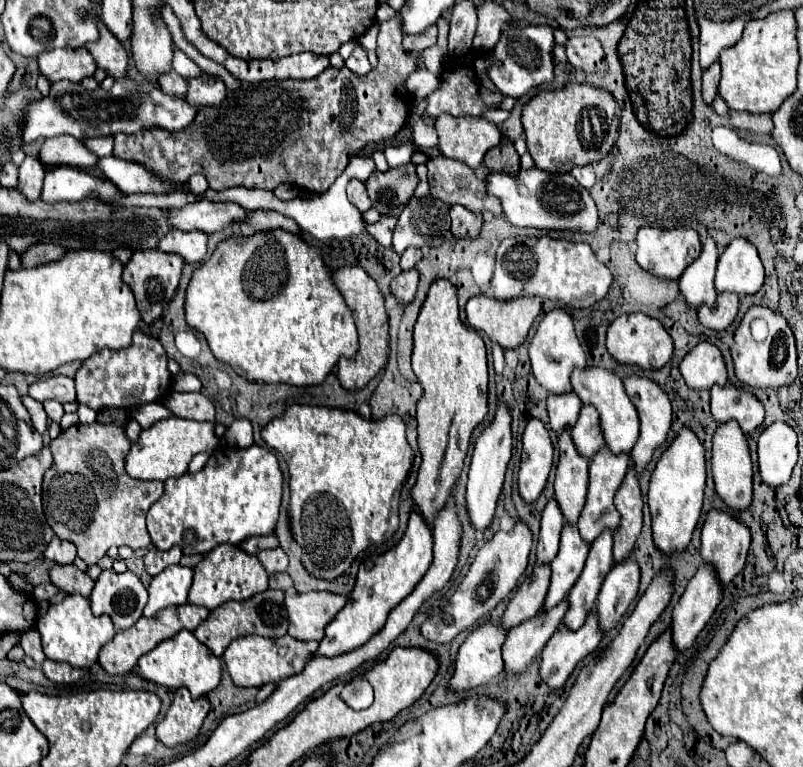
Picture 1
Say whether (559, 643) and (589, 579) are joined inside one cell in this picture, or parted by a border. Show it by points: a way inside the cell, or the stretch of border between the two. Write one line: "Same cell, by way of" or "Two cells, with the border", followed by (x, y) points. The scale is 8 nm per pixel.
Two cells, with the border (563, 622), (565, 622), (569, 629), (577, 630), (583, 626), (587, 613), (592, 608), (595, 608)

